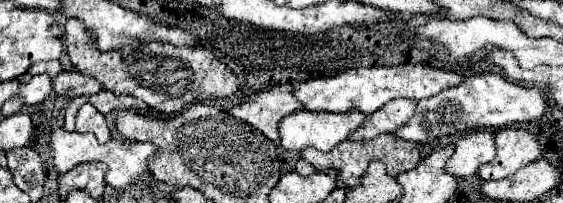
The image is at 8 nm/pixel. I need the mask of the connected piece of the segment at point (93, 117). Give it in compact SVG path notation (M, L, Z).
M84 103L76 113L76 131L78 133L94 133L100 143L110 141L110 131L102 113L98 113L90 103Z

